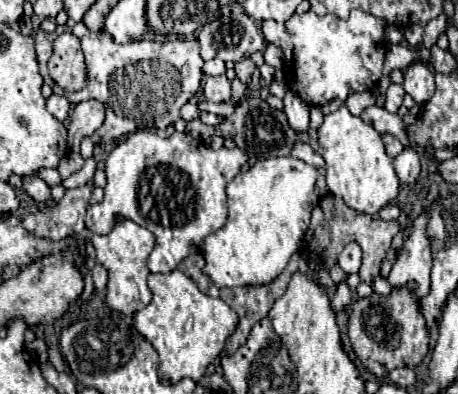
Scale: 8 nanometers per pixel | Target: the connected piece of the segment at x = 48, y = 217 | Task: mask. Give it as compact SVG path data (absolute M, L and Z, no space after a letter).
M88 182L82 188L66 190L64 198L50 208L36 210L24 216L22 224L26 230L40 238L60 240L60 238L86 238L88 232L84 228L84 214L88 208L88 198L92 194L94 184Z

